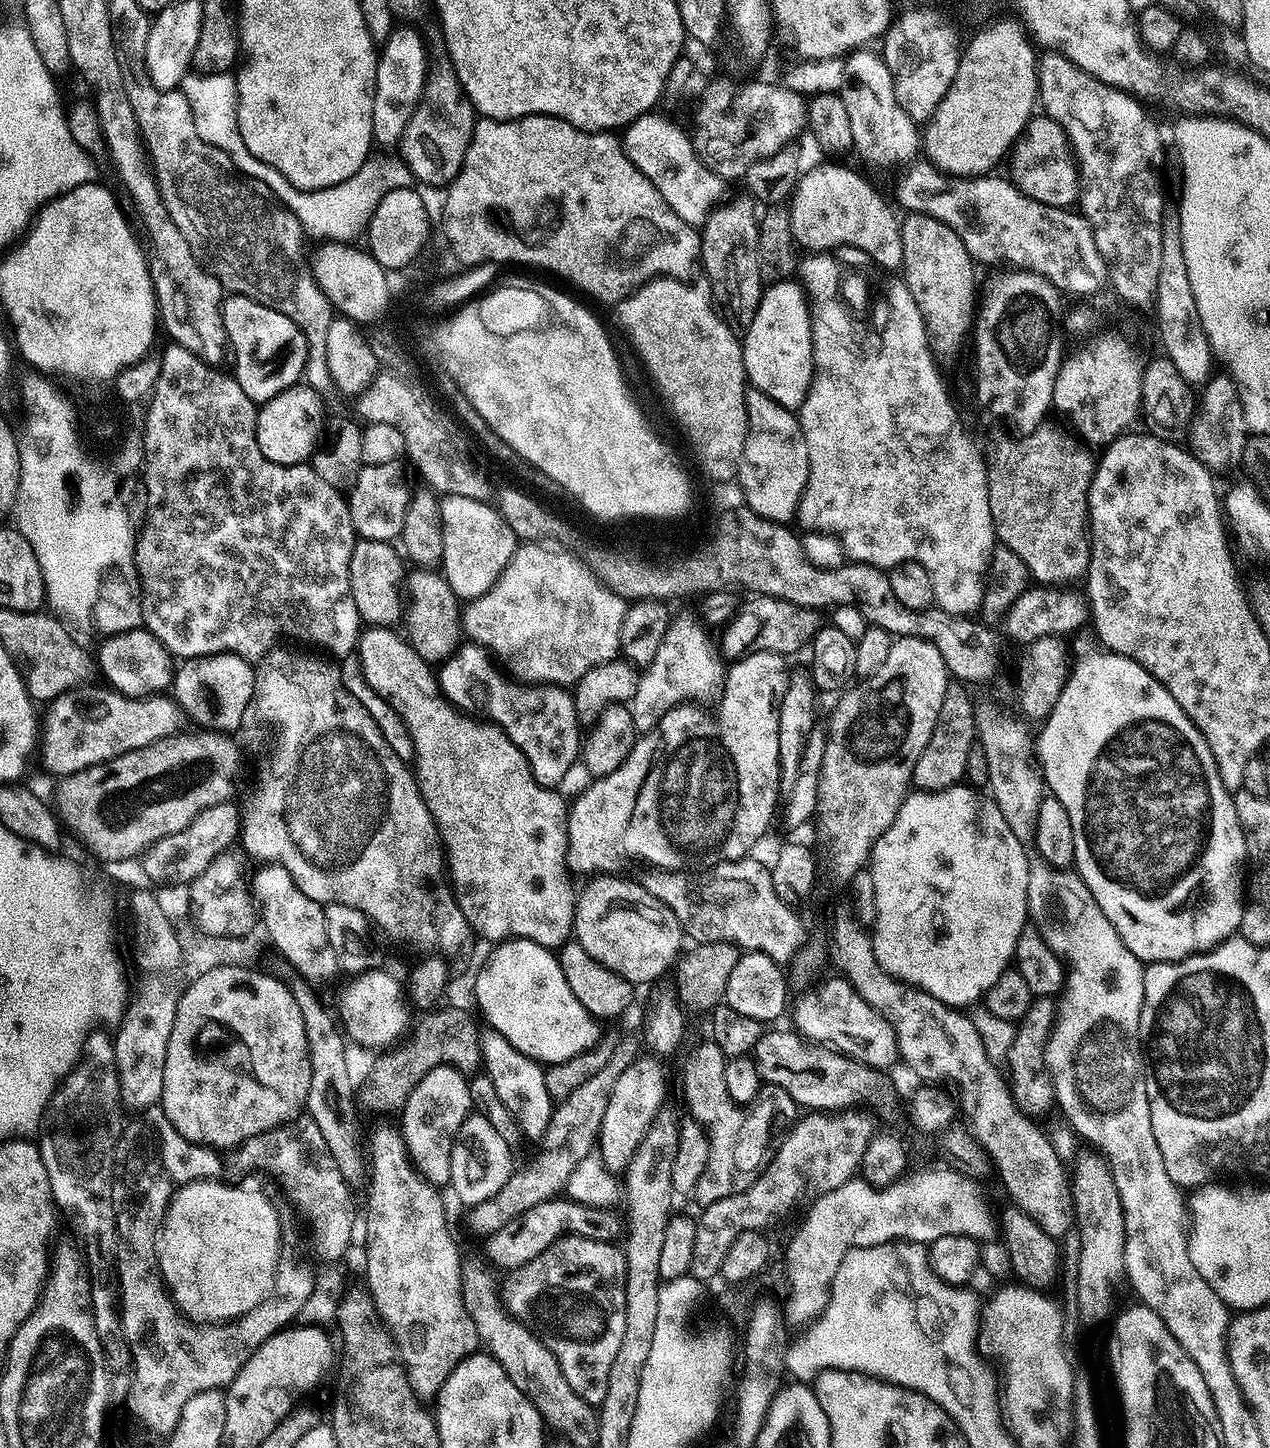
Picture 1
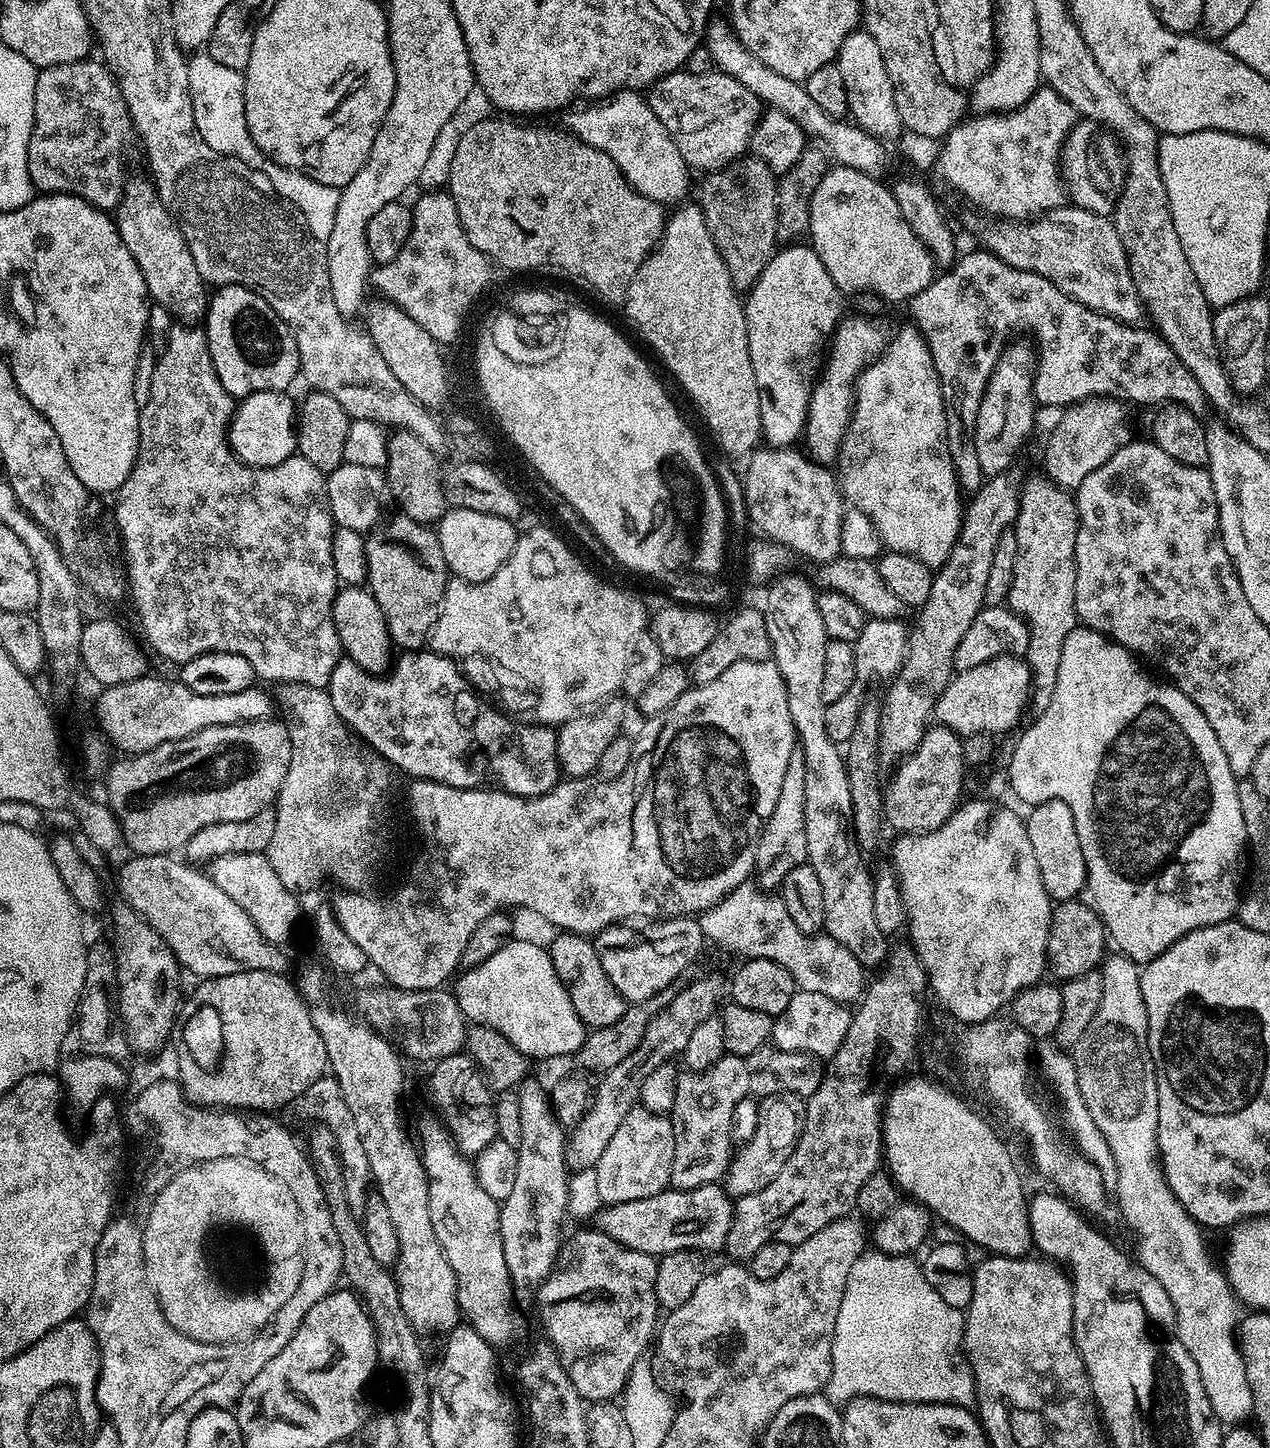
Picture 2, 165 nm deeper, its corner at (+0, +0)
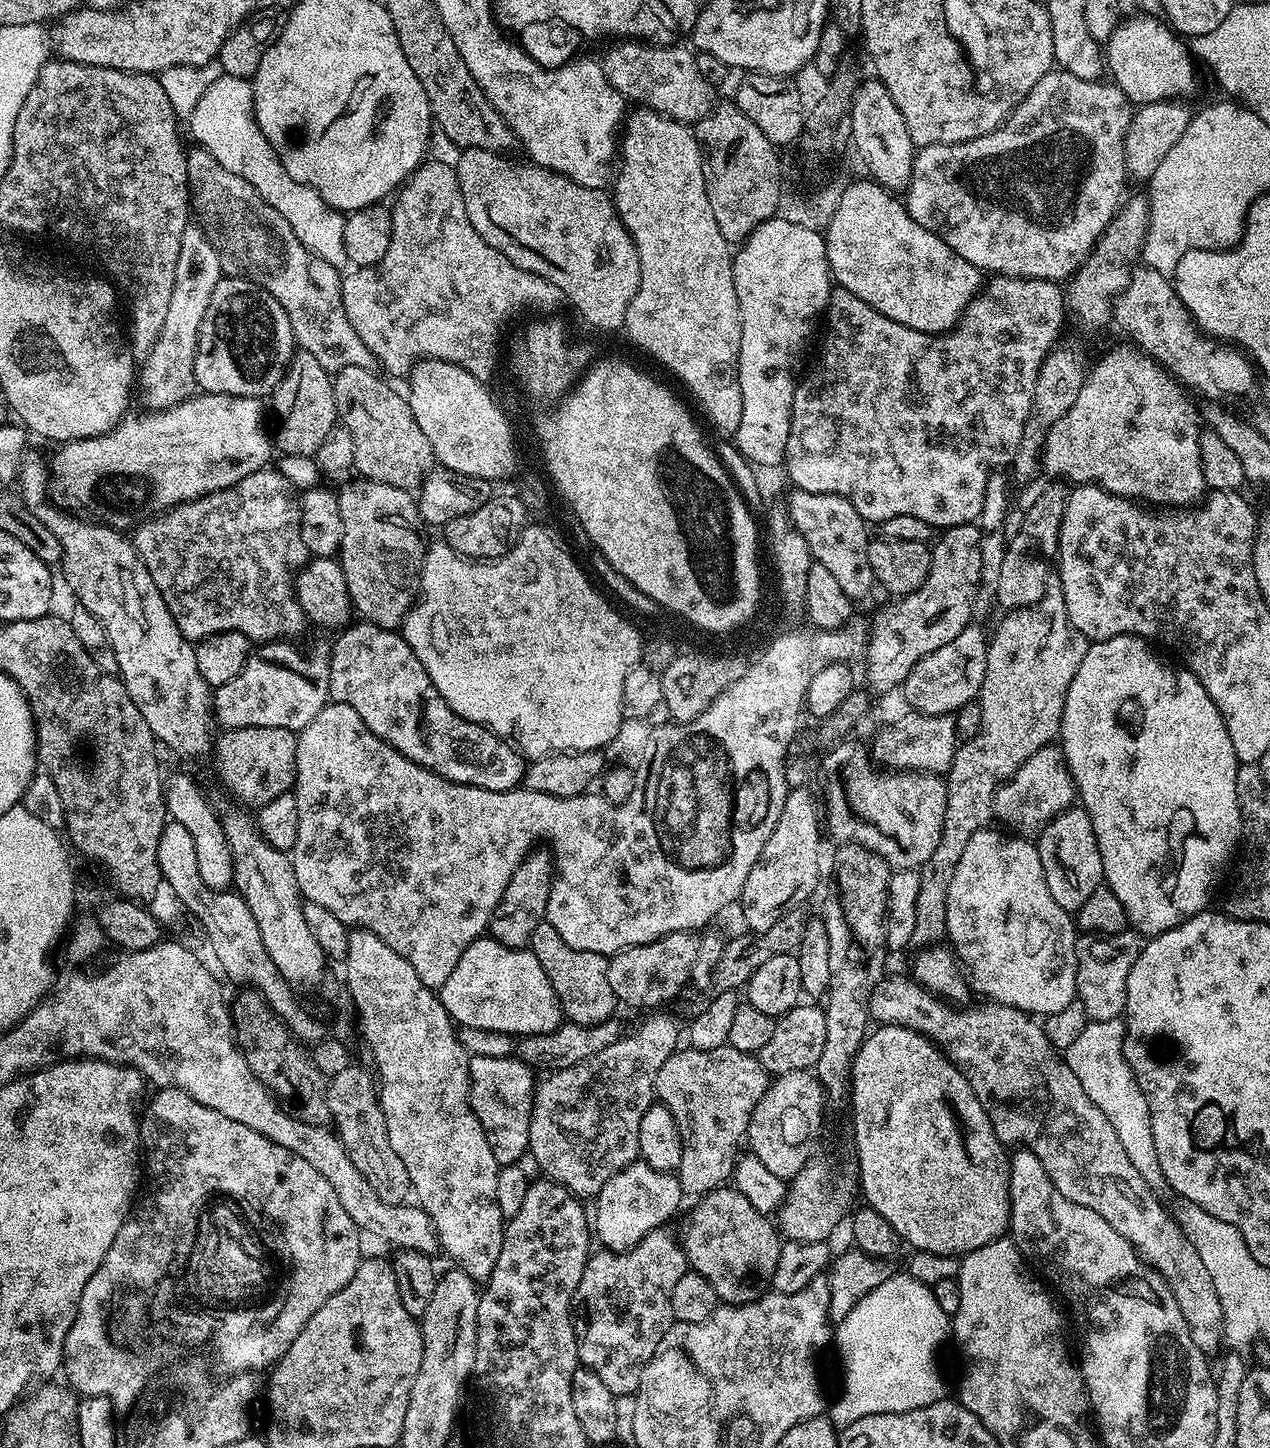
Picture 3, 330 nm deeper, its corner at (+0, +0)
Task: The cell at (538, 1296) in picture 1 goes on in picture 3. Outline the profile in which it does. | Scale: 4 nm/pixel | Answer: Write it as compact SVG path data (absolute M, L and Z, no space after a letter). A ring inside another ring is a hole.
M668 1226L655 1228L626 1252L593 1251L588 1257L582 1282L578 1282L578 1290L572 1299L579 1363L598 1374L598 1378L602 1378L602 1383L606 1385L606 1390L610 1390L615 1397L636 1393L646 1362L654 1358L658 1342L662 1342L666 1330L670 1330L674 1322L670 1294L674 1294L678 1278L682 1278L682 1274L690 1269L683 1243L678 1239L677 1233L675 1236L670 1229Z

